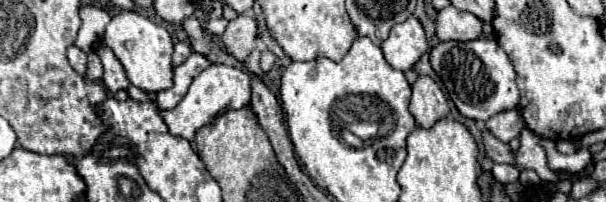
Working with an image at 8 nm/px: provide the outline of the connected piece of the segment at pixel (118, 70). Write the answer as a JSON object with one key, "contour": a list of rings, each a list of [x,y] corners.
{"contour":[[[100,45],[100,49],[96,53],[98,53],[98,57],[102,59],[102,65],[104,65],[102,81],[104,81],[106,89],[110,89],[112,93],[116,93],[120,89],[128,89],[130,81],[126,77],[126,71],[124,71],[122,63],[116,59],[116,55],[110,51],[110,47]]]}

